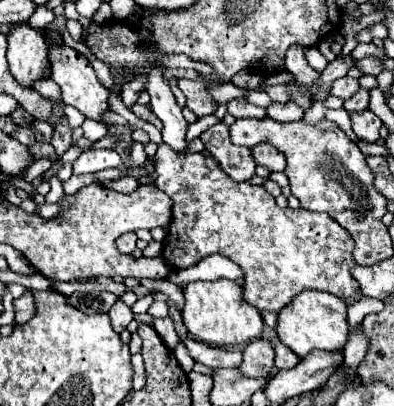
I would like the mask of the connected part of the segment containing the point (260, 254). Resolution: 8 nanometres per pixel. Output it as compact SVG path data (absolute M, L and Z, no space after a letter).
M163 141L159 143L159 149L153 159L153 169L157 173L155 183L173 199L173 217L163 239L163 259L165 263L169 263L173 271L193 267L203 257L209 257L213 253L225 255L243 269L243 299L259 311L271 311L275 315L305 289L327 291L341 299L359 293L359 283L351 277L351 267L357 265L353 259L355 243L351 235L327 213L311 213L305 209L281 209L261 185L251 185L249 181L235 183L231 177L223 173L215 159L207 159L199 153L175 155L175 151L171 151L171 147L167 147L167 143Z

